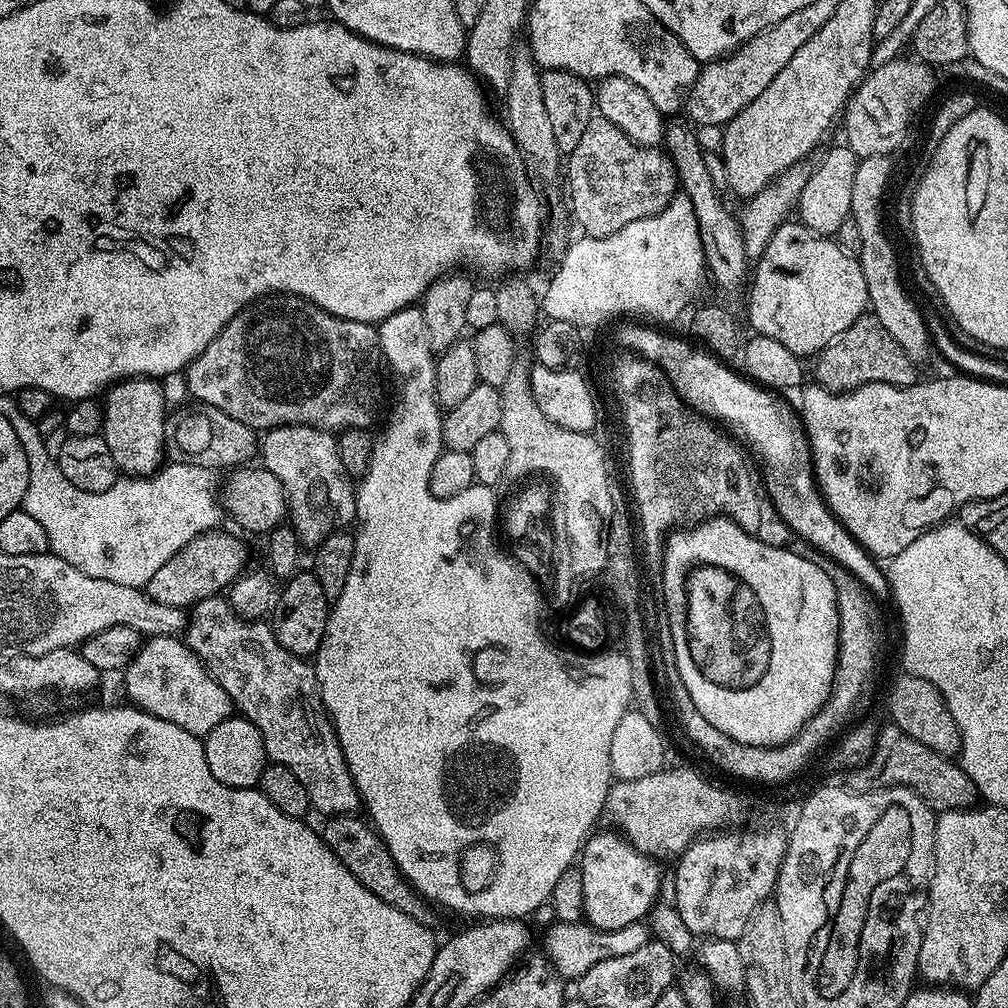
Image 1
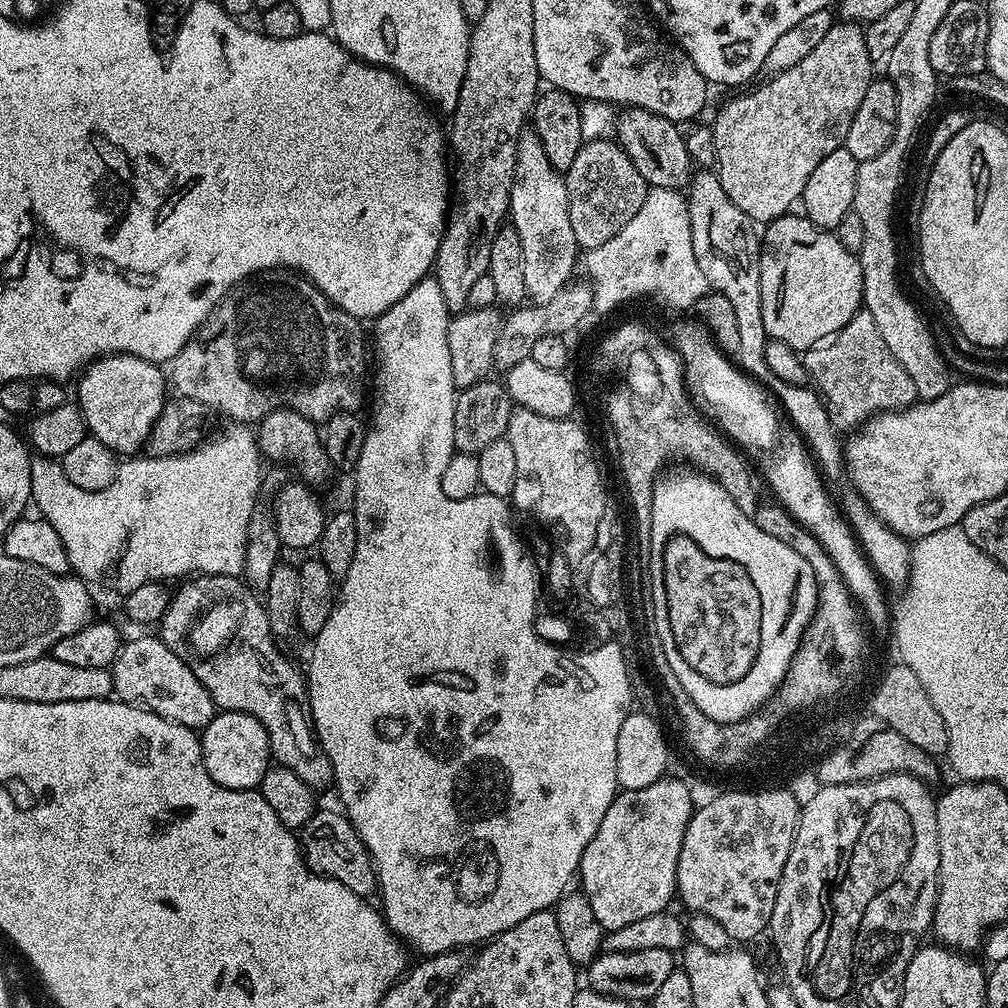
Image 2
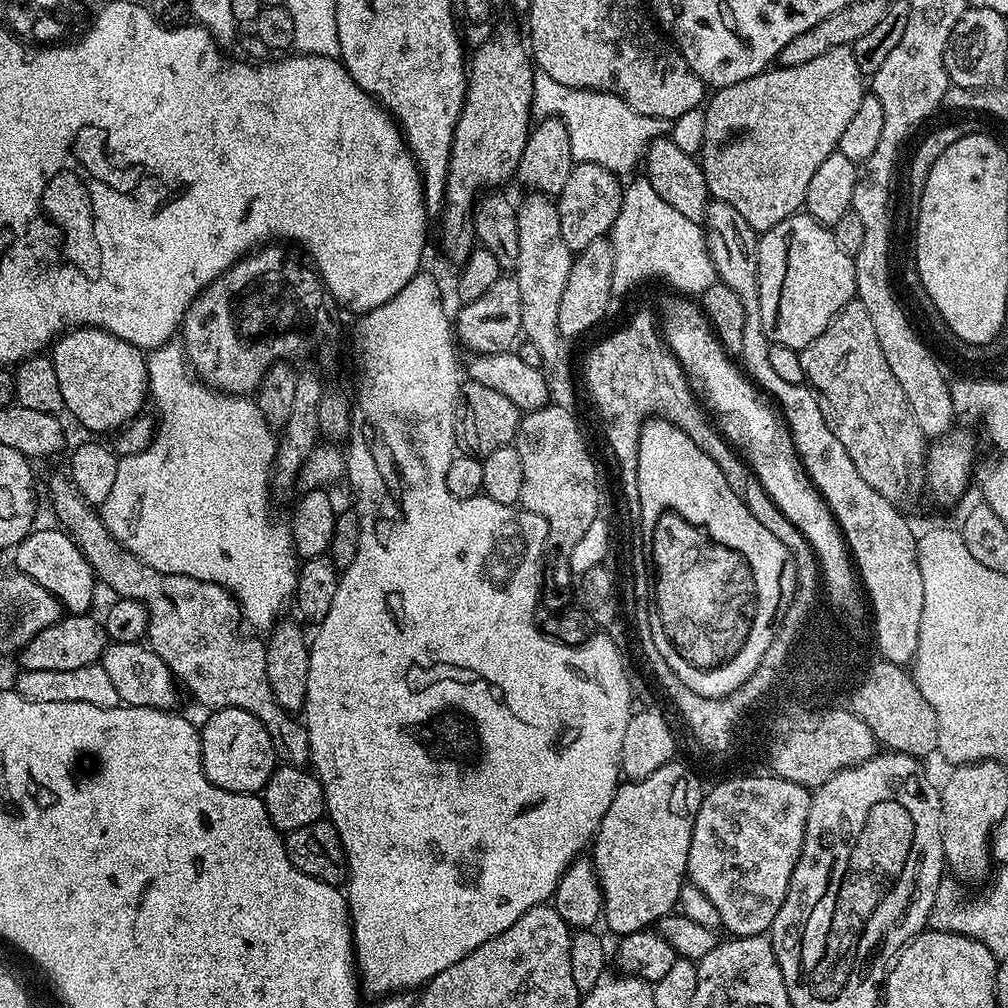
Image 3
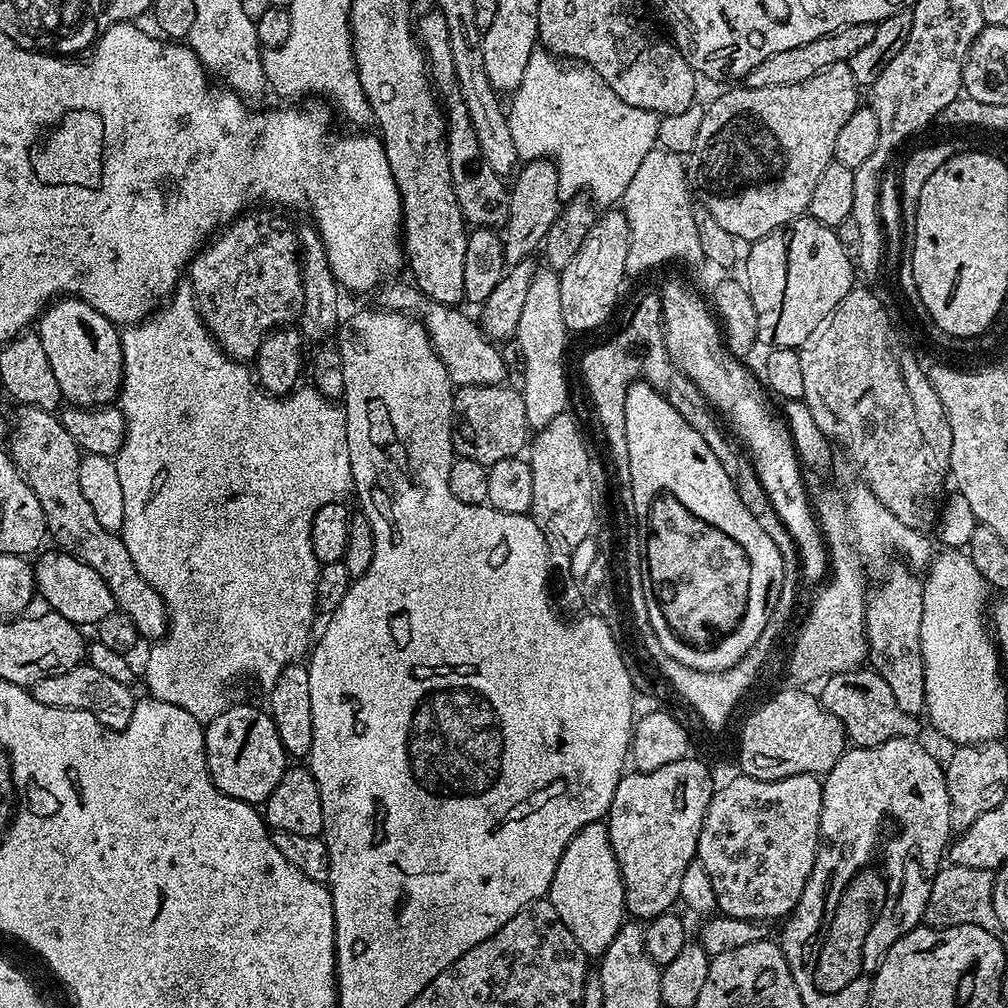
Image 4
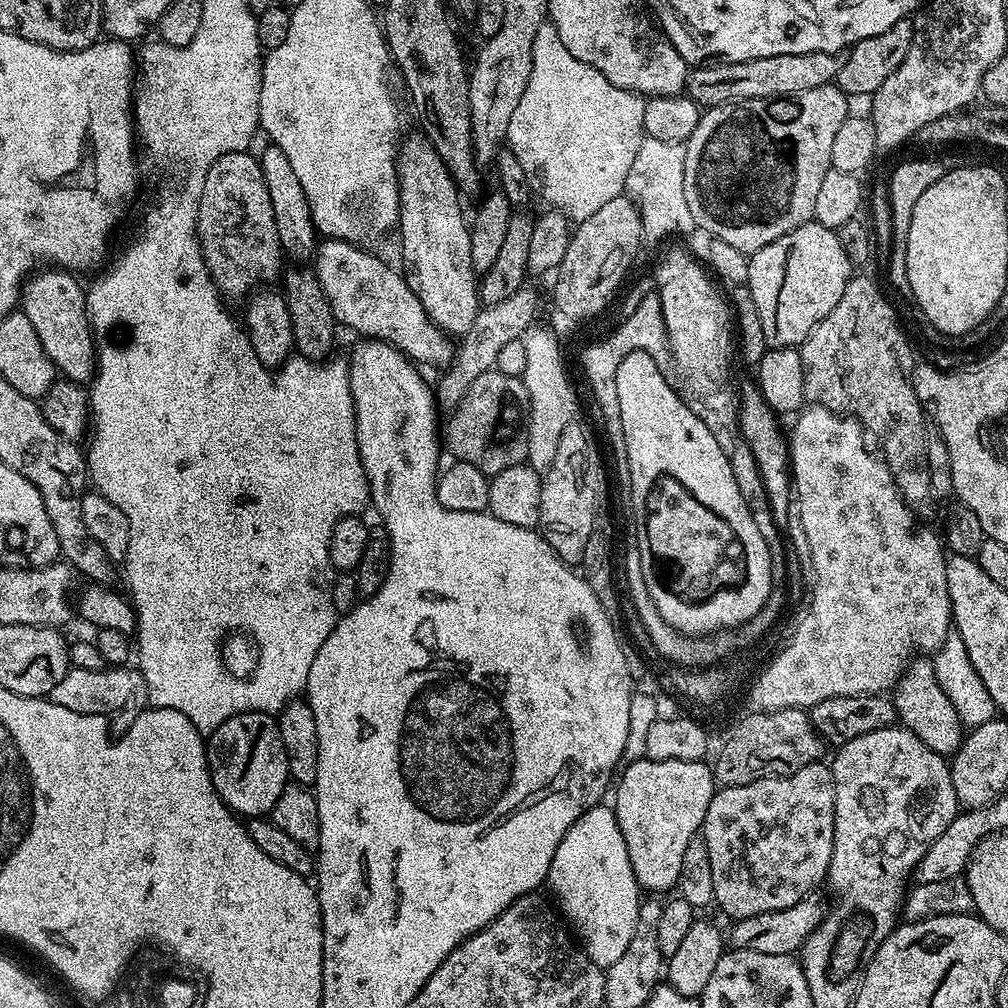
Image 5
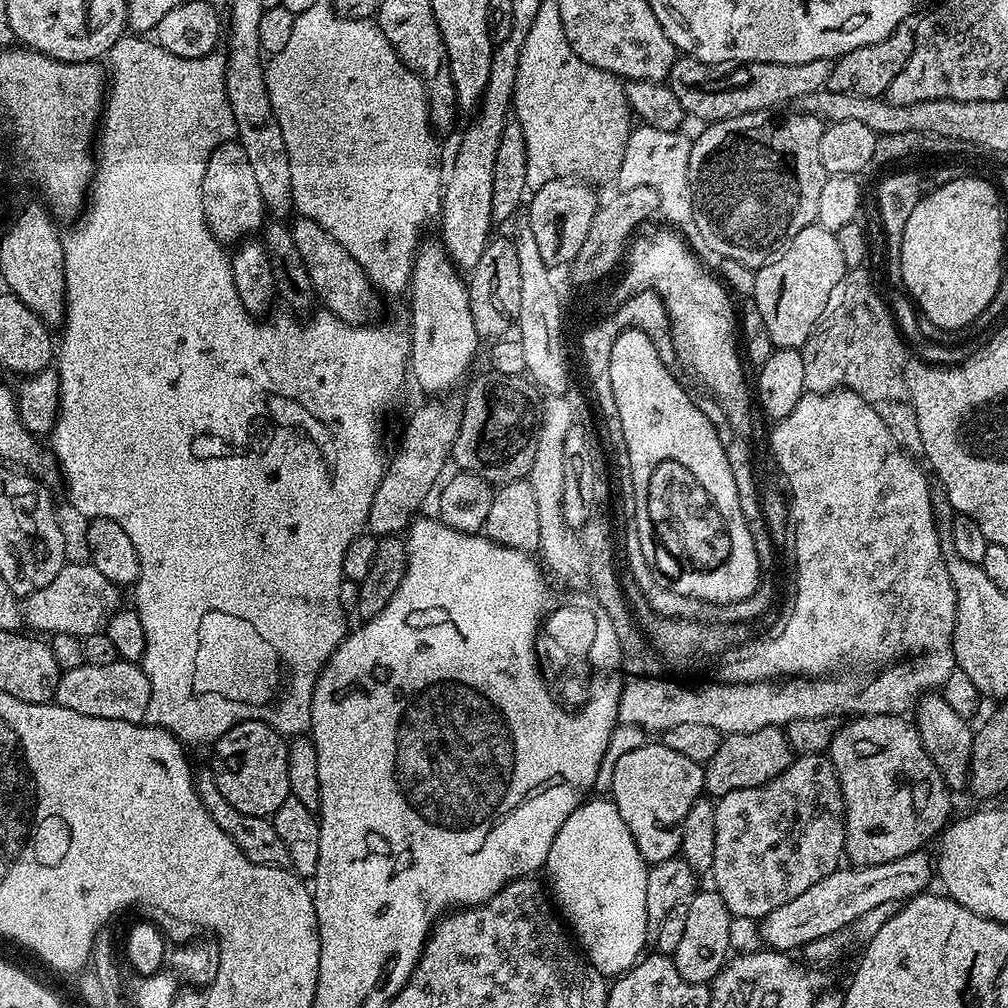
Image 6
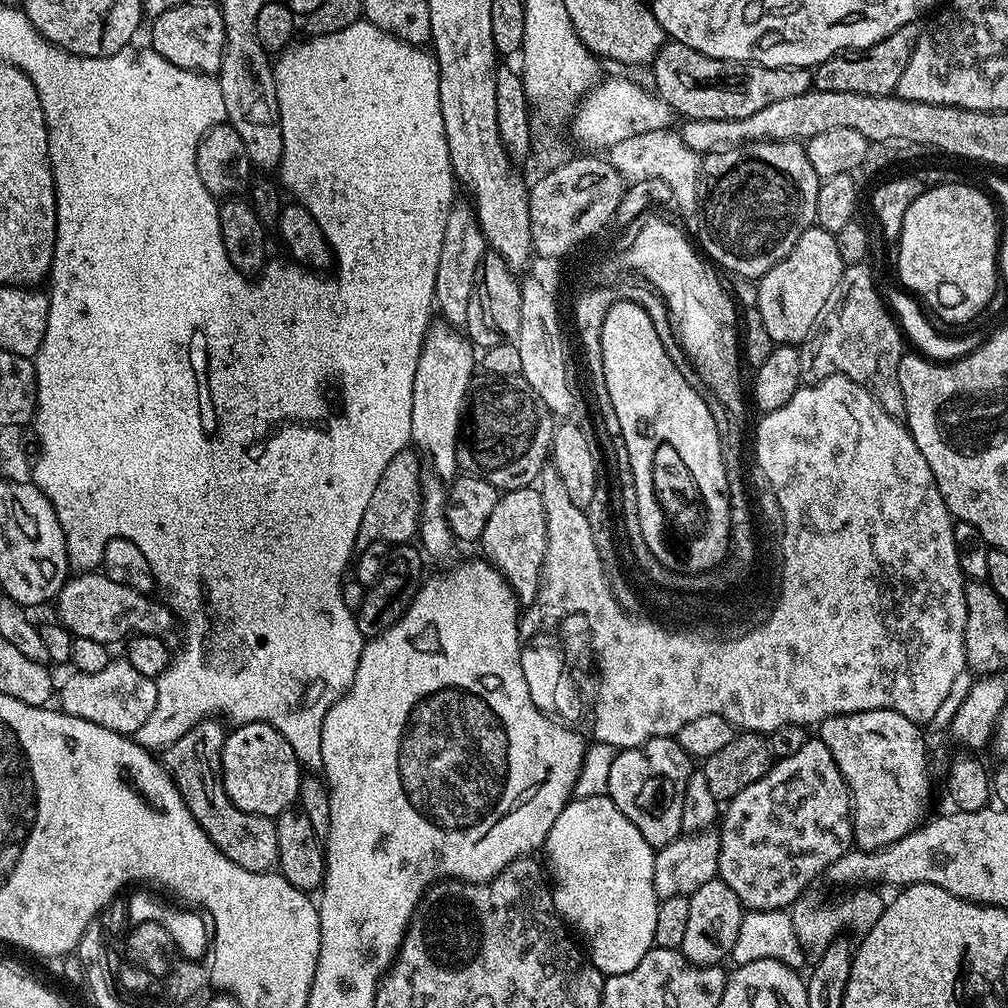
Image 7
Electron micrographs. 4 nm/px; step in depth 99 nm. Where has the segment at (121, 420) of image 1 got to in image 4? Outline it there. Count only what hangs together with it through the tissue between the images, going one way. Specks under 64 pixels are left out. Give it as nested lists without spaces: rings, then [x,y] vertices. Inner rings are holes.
[[[79,298],[57,299],[41,312],[38,335],[42,350],[46,350],[50,370],[54,370],[54,378],[58,378],[60,395],[69,405],[78,408],[99,408],[111,405],[119,397],[120,388],[124,385],[124,355],[120,345],[120,332],[117,325],[98,314],[94,306]]]

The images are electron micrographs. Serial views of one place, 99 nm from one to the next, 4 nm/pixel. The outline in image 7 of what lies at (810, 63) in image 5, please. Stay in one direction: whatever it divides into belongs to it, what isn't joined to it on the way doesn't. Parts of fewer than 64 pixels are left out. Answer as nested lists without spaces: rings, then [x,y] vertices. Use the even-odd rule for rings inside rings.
[[[665,42],[660,48],[660,53],[650,65],[656,79],[654,91],[669,104],[673,113],[680,115],[681,112],[681,117],[690,120],[747,118],[774,102],[806,94],[814,84],[814,72],[811,68],[771,68],[753,63],[737,67],[740,69],[730,73],[721,84],[704,84],[704,64],[706,65],[704,55],[685,44]]]

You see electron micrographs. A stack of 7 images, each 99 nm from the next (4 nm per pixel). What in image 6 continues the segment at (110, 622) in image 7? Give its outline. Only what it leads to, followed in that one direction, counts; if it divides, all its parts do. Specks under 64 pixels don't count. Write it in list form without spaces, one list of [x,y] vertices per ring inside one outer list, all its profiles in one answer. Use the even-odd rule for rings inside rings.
[[[91,562],[83,563],[65,563],[54,582],[30,593],[23,601],[24,623],[29,629],[37,628],[32,630],[40,634],[74,634],[81,638],[101,631],[109,615],[117,611],[121,589],[111,584],[106,574],[100,573]]]

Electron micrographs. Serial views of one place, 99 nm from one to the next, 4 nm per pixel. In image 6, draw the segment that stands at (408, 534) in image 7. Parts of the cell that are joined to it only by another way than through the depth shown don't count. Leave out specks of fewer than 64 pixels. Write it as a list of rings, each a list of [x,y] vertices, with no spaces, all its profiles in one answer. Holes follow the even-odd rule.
[[[444,394],[429,400],[432,401],[422,405],[409,418],[408,425],[404,428],[404,437],[400,440],[400,449],[393,456],[391,453],[382,482],[374,494],[374,502],[370,502],[366,528],[377,538],[394,536],[407,529],[419,513],[416,511],[423,506],[424,499],[431,494],[432,487],[433,492],[437,487],[441,479],[440,467],[443,466],[444,460],[446,464],[451,457],[452,443],[458,438],[458,430],[462,426],[464,397],[460,394]]]

